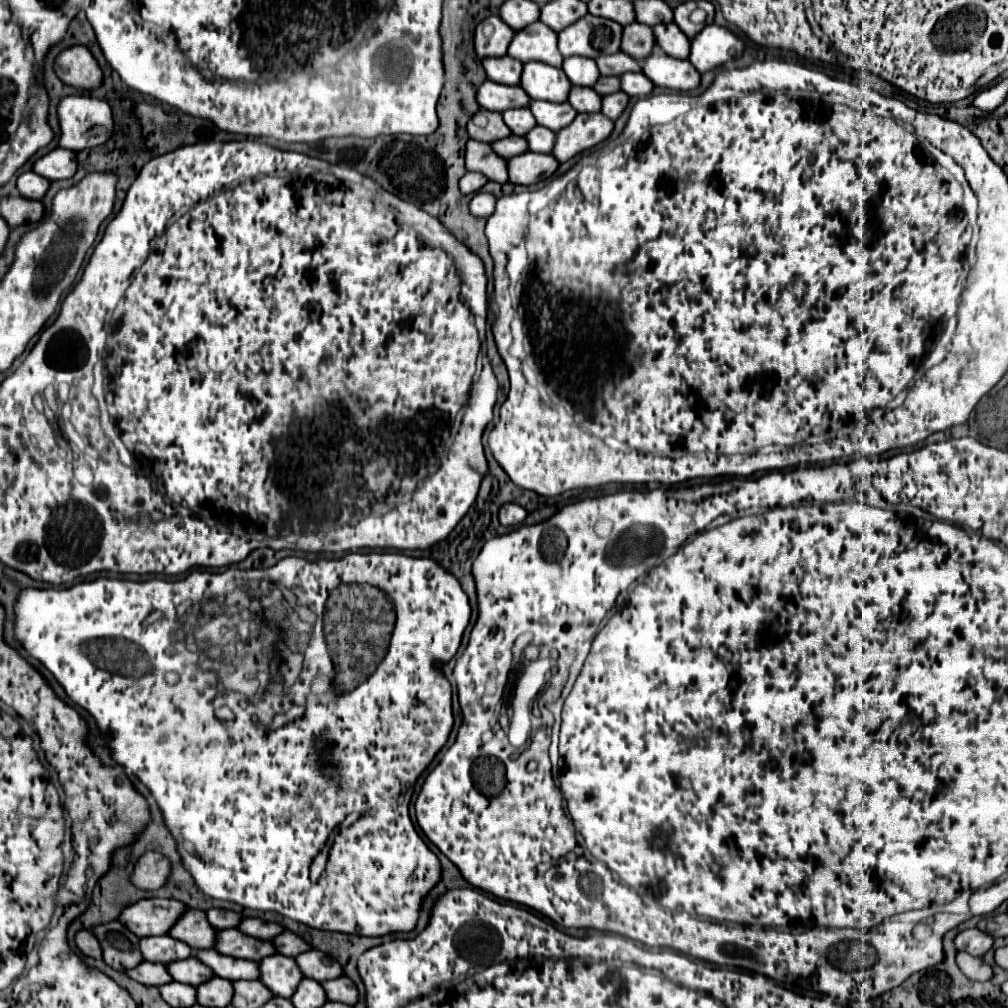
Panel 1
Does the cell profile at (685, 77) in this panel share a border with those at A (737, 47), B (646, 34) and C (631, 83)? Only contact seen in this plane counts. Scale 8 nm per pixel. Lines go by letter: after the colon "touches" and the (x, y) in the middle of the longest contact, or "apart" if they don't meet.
A: touches (694, 66)
B: touches (648, 56)
C: touches (648, 78)

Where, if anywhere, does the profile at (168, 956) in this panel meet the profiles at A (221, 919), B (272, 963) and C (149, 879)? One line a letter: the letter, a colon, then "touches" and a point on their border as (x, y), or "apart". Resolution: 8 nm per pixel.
A: apart
B: apart
C: apart

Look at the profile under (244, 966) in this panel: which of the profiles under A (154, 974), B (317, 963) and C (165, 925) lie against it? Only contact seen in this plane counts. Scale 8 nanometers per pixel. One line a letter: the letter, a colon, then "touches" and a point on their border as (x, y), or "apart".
A: apart
B: apart
C: apart

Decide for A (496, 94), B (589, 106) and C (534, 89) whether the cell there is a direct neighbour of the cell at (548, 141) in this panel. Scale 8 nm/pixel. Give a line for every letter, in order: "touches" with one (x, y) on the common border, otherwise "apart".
A: apart
B: apart
C: apart

